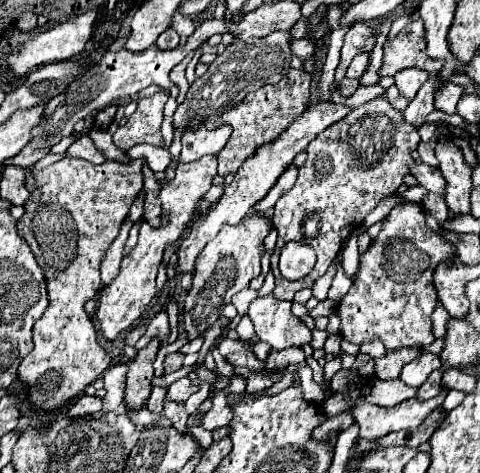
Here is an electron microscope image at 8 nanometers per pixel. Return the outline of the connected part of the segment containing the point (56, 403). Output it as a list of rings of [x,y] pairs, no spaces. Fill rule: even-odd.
[[[63,158],[27,176],[31,198],[25,202],[25,214],[17,222],[17,228],[45,270],[49,290],[49,306],[33,326],[35,348],[17,368],[17,378],[27,390],[27,402],[35,410],[63,408],[111,364],[109,354],[97,342],[97,332],[85,312],[85,302],[97,298],[103,288],[99,266],[117,238],[131,202],[143,188],[143,162],[143,158],[131,160],[129,164],[105,160],[95,166],[87,160]],[[33,182],[37,182],[39,194],[33,194]]]

